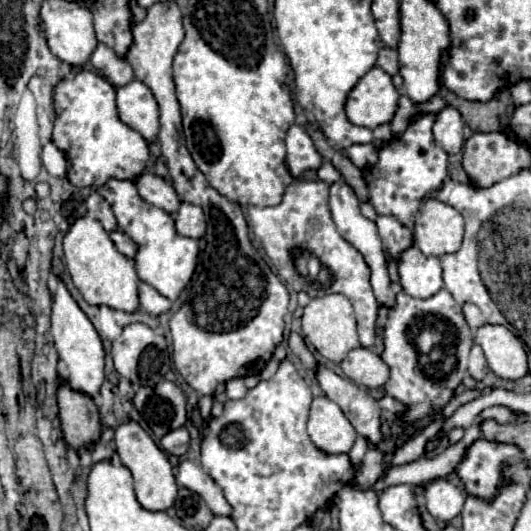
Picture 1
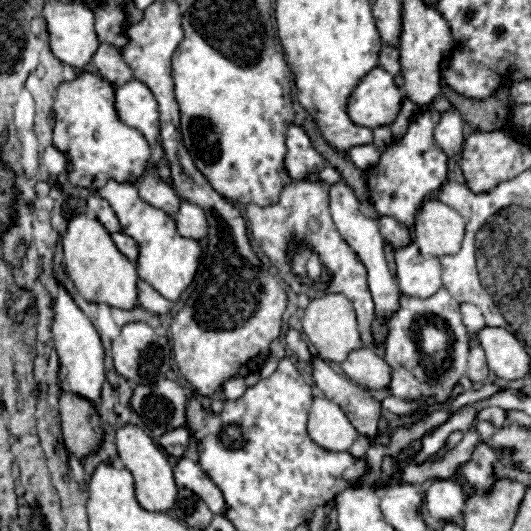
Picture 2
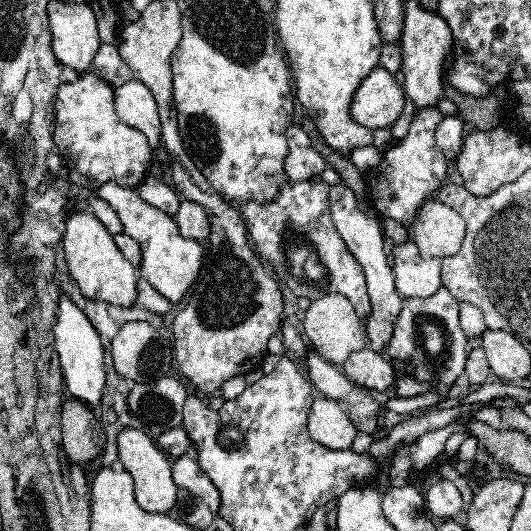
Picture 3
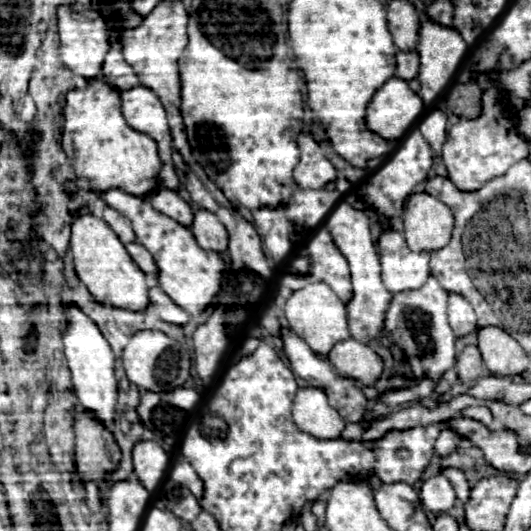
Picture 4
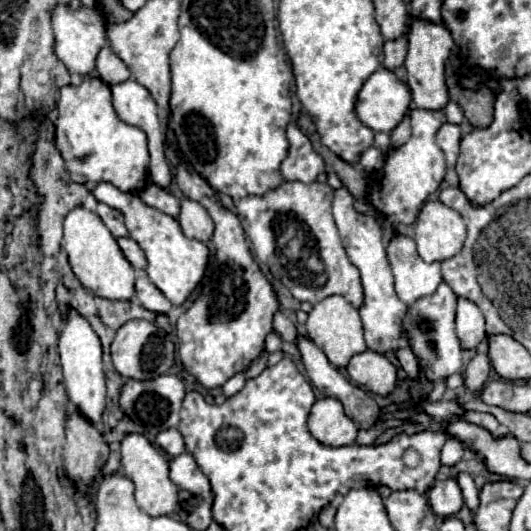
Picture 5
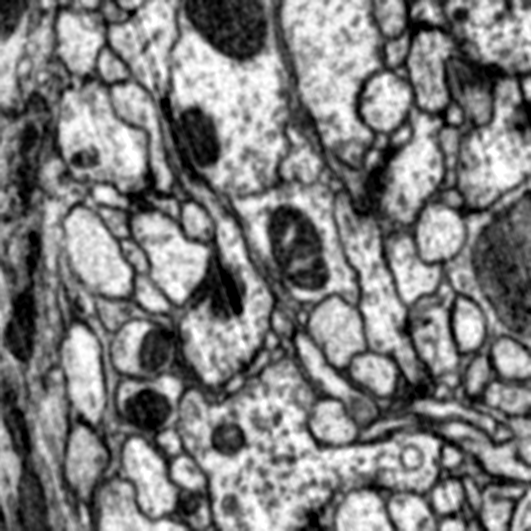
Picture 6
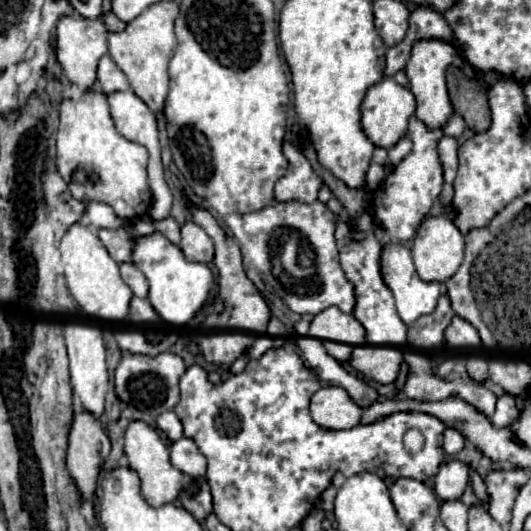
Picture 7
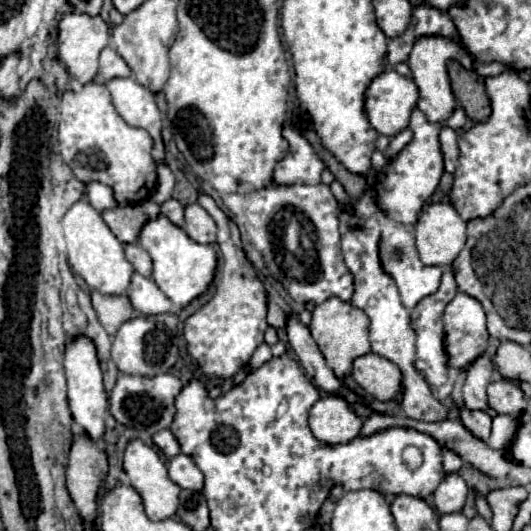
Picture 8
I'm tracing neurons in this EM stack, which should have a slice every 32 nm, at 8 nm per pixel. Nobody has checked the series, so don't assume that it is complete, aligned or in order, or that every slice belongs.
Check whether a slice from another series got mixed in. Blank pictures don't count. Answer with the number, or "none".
none

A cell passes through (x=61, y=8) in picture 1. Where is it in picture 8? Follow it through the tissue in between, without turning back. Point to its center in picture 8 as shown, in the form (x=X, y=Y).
(x=81, y=38)

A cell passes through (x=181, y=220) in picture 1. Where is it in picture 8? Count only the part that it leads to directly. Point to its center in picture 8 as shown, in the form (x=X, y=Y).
(x=199, y=225)

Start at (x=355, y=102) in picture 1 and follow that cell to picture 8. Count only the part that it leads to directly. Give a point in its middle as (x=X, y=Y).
(x=388, y=103)

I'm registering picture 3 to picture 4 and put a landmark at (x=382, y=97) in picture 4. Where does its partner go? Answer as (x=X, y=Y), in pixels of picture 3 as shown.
(x=368, y=88)

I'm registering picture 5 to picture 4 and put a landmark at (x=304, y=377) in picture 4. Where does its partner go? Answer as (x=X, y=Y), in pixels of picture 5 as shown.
(x=321, y=389)

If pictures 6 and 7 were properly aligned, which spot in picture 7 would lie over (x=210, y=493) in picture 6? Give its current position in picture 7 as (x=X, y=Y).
(x=212, y=478)

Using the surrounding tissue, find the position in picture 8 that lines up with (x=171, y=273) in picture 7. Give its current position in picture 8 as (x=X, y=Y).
(x=173, y=251)

